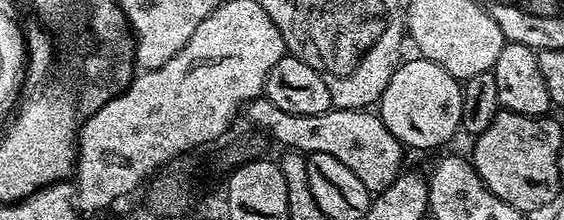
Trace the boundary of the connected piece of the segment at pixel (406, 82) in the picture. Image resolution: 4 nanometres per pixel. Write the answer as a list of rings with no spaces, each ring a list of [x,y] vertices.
[[[423,57],[405,58],[390,77],[386,89],[378,100],[378,114],[386,129],[405,148],[417,147],[428,151],[440,147],[461,130],[461,80],[455,79],[442,65]]]

